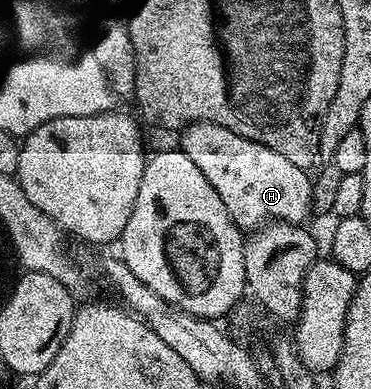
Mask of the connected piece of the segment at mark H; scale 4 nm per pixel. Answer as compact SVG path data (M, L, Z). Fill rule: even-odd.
M195 122L187 127L181 131L180 149L204 172L204 180L216 188L239 230L253 232L272 222L307 221L305 218L314 210L314 183L307 171L296 168L280 152L272 152L272 148L264 148L264 144L256 144L220 124Z

